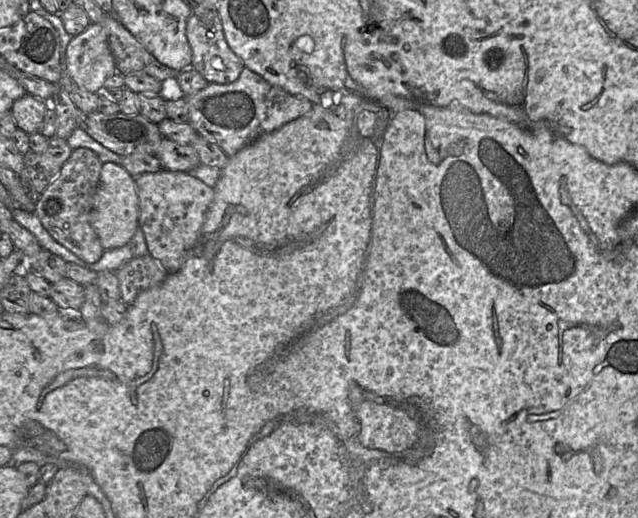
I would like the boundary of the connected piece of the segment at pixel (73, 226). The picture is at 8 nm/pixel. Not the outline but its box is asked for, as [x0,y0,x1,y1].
[35,150,104,263]

